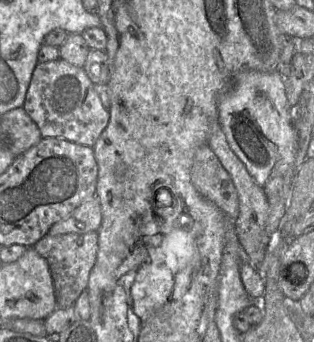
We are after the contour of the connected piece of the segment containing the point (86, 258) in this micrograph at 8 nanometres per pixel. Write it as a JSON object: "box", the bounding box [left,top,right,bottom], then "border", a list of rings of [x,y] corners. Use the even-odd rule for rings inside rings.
{"box":[33,231,98,308],"border":[[[96,231],[63,235],[44,235],[33,248],[43,256],[52,275],[57,308],[73,306],[88,285],[90,272],[96,262],[98,234]]]}

